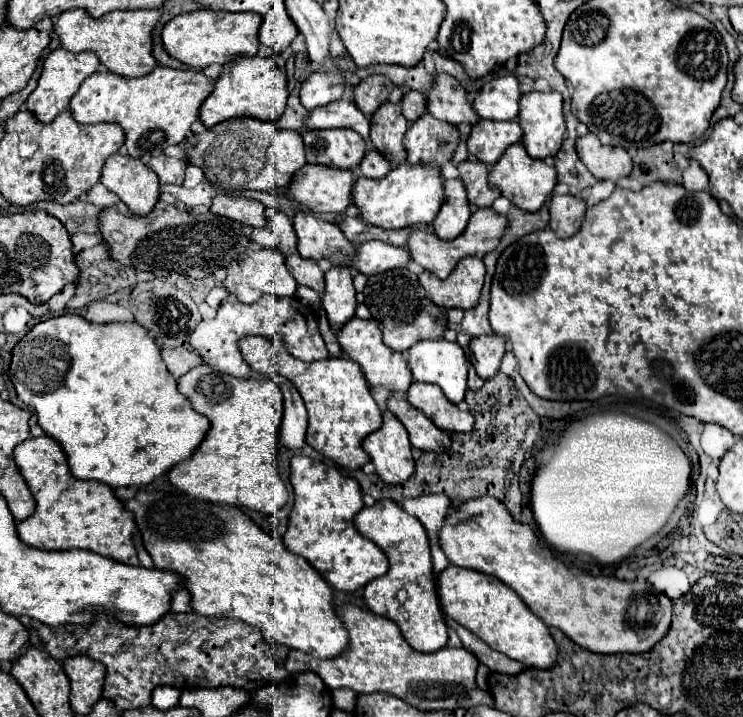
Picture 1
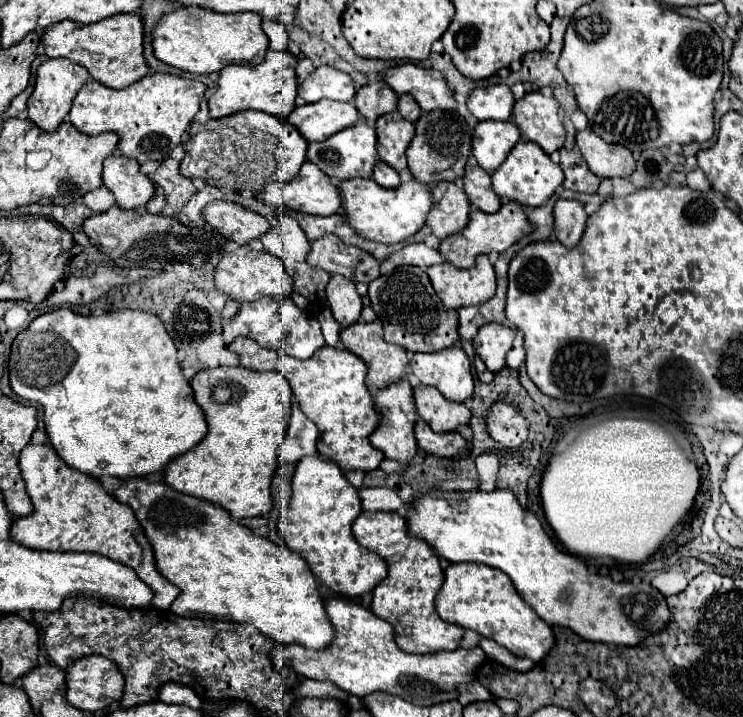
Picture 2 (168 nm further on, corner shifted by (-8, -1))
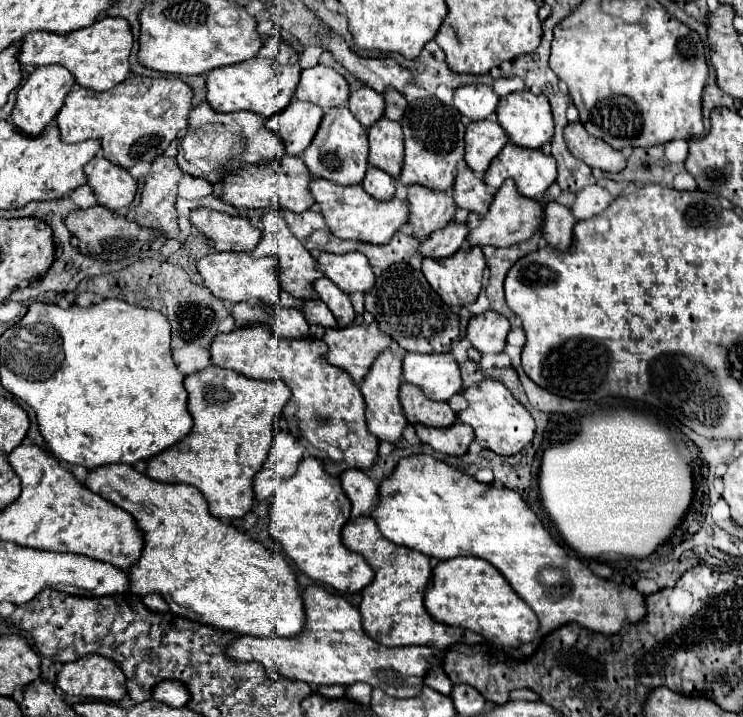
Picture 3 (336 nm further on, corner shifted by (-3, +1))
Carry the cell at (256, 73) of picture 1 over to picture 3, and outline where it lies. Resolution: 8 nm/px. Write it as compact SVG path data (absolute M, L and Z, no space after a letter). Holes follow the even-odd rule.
M273 37L259 49L259 53L253 59L243 61L239 65L213 69L207 75L207 101L219 113L253 111L267 119L287 107L299 83L299 75L301 67L297 51L281 37Z

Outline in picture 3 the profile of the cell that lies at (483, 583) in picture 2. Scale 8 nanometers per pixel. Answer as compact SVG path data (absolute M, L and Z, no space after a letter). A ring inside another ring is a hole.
M455 557L439 561L425 591L427 613L445 625L455 625L483 635L487 641L517 649L537 637L537 617L527 603L513 591L507 579L479 557Z

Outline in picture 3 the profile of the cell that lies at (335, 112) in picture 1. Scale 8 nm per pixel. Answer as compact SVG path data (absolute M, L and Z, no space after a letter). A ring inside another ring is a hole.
M295 99L285 107L285 111L269 117L265 125L273 133L279 133L289 155L299 155L315 137L321 119L323 119L321 107Z

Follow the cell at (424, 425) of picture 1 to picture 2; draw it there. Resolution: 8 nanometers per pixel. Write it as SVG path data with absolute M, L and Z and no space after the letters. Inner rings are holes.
M416 421L414 427L418 447L436 457L468 457L470 441L462 439L456 431L452 433L434 433L426 421Z

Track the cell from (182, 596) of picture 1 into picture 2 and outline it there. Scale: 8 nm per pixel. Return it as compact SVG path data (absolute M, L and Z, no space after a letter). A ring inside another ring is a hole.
M28 443L20 453L20 471L22 479L26 481L26 491L34 503L34 513L24 519L14 519L10 535L16 543L44 551L100 553L132 567L138 577L154 589L154 607L168 609L172 605L174 597L178 597L180 591L176 589L176 585L168 583L168 579L164 579L164 575L156 569L152 551L148 565L148 553L140 545L142 527L128 505L116 501L110 493L106 493L102 483L92 475L64 465L60 455L48 443Z

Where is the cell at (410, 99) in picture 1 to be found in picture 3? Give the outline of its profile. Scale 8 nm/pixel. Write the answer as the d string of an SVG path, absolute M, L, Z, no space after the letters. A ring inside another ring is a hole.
M391 87L391 91L385 91L383 97L385 97L385 117L391 121L401 121L403 111L407 107L407 101L403 99L403 95Z

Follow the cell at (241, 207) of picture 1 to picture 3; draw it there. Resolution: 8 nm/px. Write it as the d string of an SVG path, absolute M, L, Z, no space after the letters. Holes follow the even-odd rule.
M195 209L191 225L197 227L213 245L215 251L245 251L249 253L261 239L261 231L245 217L231 217L213 209Z

